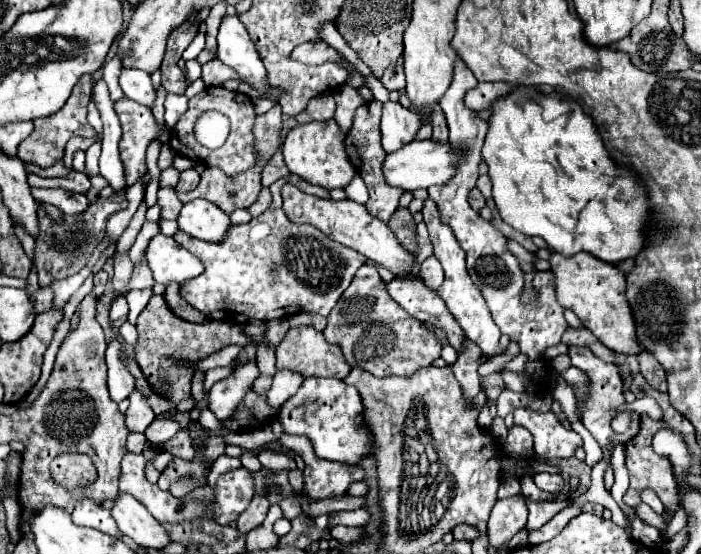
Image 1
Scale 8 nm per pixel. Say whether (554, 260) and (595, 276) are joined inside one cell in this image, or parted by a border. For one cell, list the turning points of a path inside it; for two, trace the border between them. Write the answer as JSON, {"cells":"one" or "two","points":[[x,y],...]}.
{"cells":"one","points":[[593,278]]}

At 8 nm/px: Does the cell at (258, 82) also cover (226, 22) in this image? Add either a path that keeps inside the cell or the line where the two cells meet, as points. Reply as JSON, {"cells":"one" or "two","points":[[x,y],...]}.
{"cells":"one","points":[[238,52]]}

